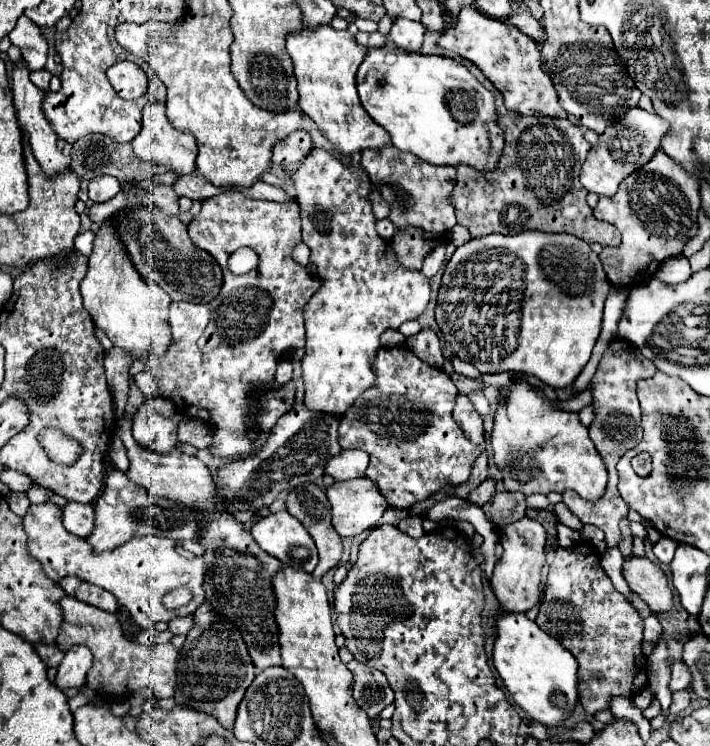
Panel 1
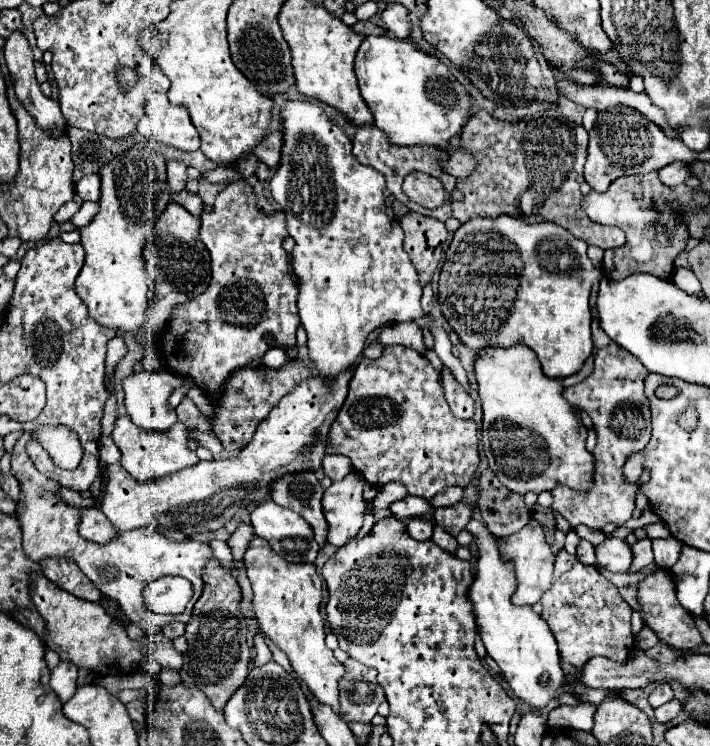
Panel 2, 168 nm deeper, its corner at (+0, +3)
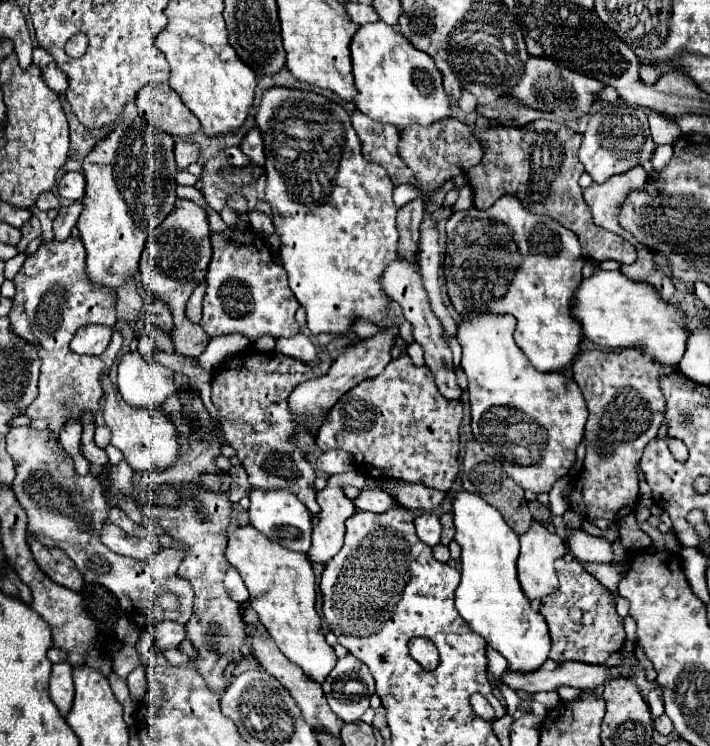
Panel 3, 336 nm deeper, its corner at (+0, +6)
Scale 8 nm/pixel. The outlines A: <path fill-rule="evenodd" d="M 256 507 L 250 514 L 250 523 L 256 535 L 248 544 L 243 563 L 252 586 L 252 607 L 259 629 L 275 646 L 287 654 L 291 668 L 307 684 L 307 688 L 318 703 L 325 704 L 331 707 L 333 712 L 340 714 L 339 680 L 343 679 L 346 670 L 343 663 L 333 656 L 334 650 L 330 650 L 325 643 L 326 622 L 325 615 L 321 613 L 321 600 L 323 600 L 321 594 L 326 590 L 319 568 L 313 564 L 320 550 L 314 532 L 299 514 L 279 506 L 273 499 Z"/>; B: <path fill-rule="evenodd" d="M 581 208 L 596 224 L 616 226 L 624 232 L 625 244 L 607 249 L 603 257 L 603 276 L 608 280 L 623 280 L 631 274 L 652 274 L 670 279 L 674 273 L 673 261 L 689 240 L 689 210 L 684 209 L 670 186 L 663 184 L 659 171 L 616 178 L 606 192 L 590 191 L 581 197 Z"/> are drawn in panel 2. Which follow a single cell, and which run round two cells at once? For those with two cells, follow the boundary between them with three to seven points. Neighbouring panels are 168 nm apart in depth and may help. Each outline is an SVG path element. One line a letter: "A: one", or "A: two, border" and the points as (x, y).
A: two, border (256, 535), (262, 537), (286, 561), (312, 563)
B: one

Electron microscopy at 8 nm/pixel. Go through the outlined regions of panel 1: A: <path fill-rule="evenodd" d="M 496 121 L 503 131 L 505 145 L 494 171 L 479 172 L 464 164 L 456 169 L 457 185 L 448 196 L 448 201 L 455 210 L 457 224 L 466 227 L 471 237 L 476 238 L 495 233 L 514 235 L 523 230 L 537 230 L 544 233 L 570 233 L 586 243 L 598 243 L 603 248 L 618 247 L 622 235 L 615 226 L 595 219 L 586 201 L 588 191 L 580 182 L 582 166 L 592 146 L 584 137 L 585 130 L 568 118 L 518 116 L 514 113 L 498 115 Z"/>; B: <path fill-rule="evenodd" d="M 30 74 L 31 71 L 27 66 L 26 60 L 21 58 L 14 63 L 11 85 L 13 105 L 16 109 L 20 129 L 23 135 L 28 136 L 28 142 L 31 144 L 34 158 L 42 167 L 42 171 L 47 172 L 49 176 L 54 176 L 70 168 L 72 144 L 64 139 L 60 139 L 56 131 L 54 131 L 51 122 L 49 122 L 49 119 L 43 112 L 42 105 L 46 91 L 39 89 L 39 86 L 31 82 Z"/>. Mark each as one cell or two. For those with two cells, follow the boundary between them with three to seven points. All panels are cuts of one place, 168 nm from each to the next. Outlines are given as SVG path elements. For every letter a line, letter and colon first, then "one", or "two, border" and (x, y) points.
A: one
B: one

